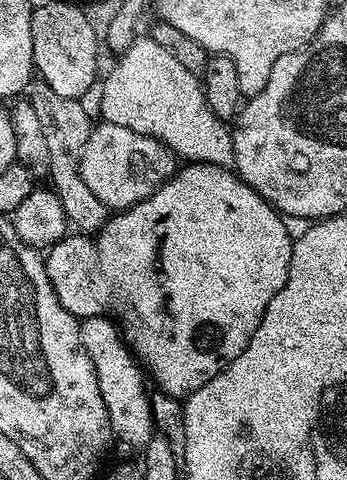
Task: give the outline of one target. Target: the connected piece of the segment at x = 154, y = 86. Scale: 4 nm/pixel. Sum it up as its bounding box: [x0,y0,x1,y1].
[101,35,234,169]

